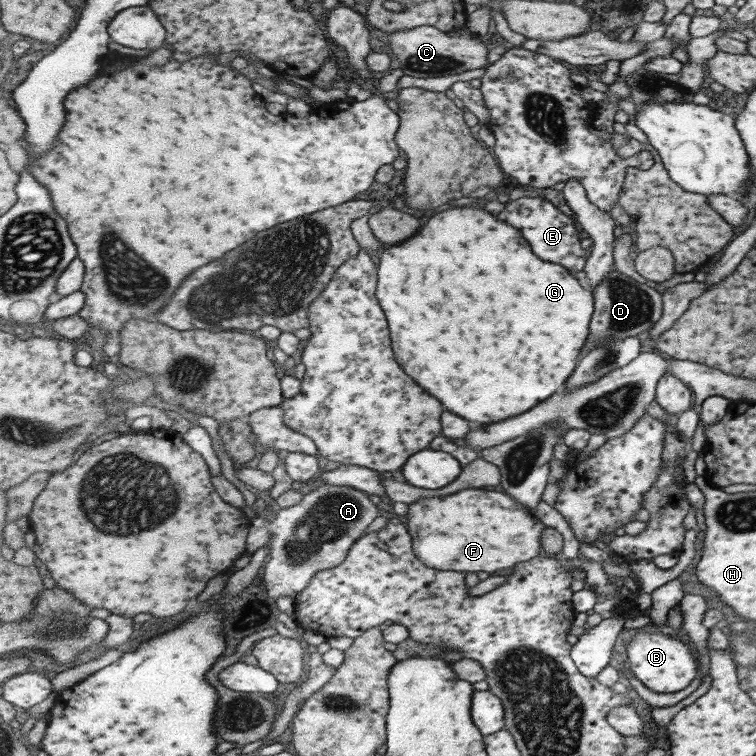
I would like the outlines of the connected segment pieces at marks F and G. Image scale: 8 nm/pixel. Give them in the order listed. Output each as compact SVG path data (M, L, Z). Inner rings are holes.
M463 490L447 498L419 500L409 510L409 530L415 534L414 551L427 566L437 570L459 570L459 572L501 572L539 556L544 550L542 534L545 527L523 504L513 496L489 490Z
M483 207L445 208L431 217L417 236L399 245L388 246L387 250L382 252L379 264L377 295L378 298L383 298L383 310L387 310L387 318L391 322L395 354L399 362L403 362L403 370L407 370L425 390L431 390L431 394L435 394L435 398L439 398L443 406L447 406L447 410L479 424L491 424L511 416L525 414L527 410L551 398L559 388L565 386L567 378L575 372L581 350L589 338L596 301L593 292L585 290L567 267L539 258L531 244L523 238L521 230L499 220L502 219L499 219L498 215L491 216Z

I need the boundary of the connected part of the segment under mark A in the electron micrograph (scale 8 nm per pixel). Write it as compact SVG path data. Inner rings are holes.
M321 482L319 488L307 493L297 506L282 508L273 521L253 518L247 550L254 553L268 546L271 554L263 569L268 594L275 599L283 596L295 598L307 589L320 570L342 565L351 547L379 516L379 508L369 493L351 486Z

